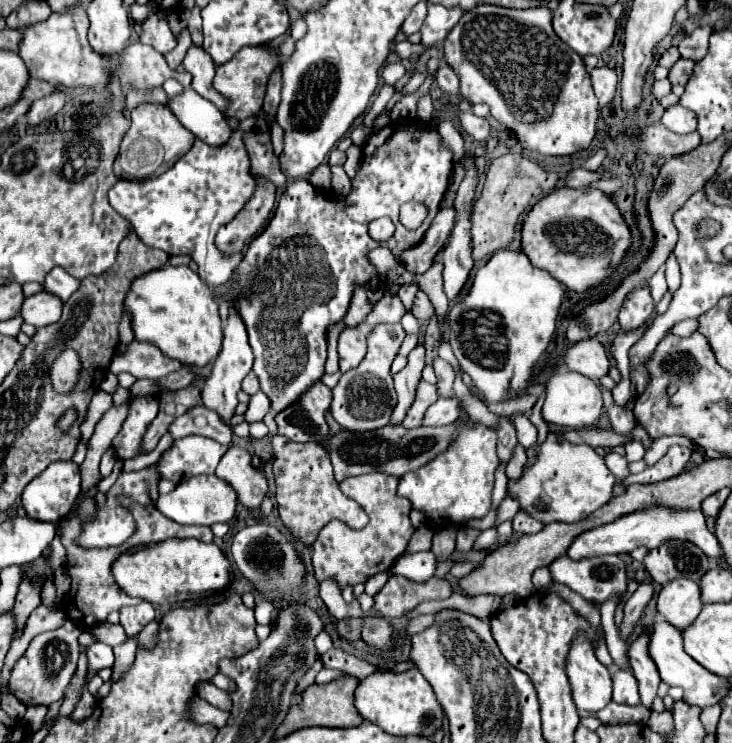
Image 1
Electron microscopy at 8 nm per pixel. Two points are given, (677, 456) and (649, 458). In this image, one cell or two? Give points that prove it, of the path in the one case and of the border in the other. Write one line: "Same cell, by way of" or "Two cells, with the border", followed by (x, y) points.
Two cells, with the border (647, 467), (652, 467), (652, 465), (660, 461), (668, 453), (668, 449), (672, 445), (691, 447), (693, 451)

